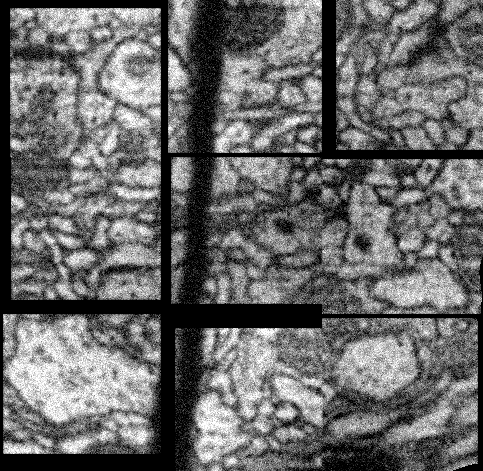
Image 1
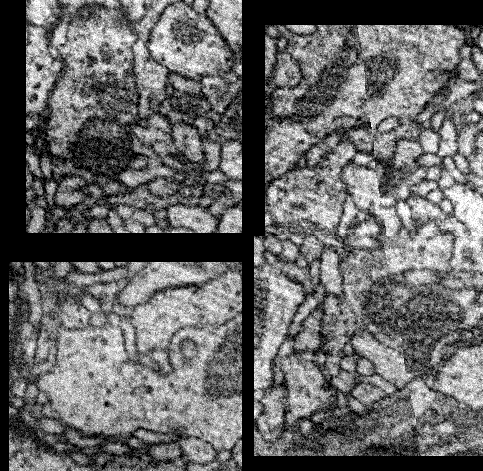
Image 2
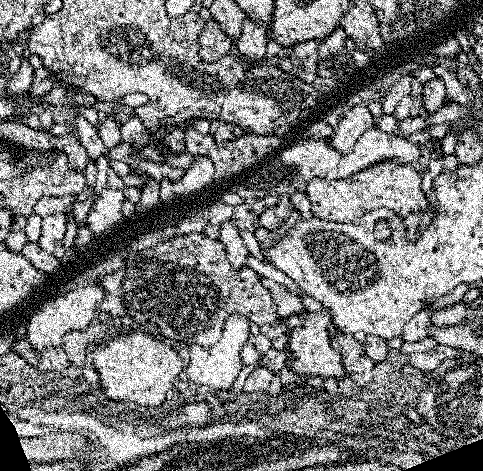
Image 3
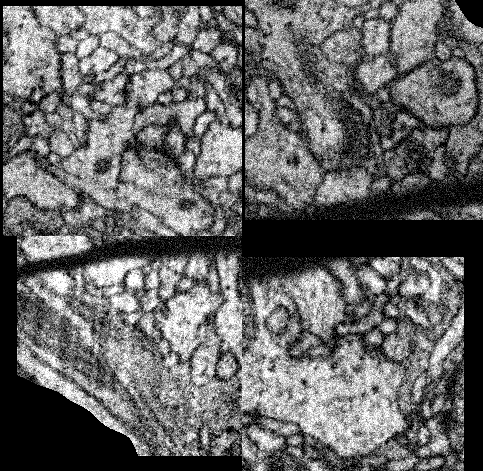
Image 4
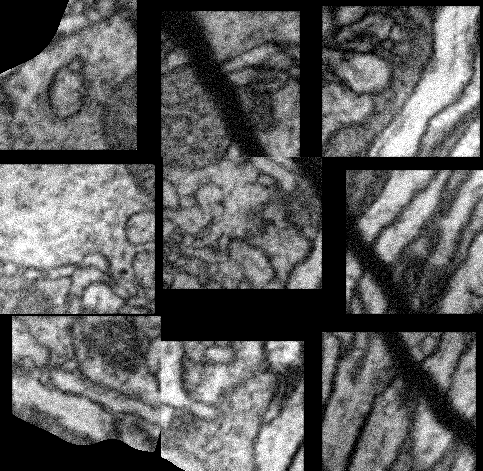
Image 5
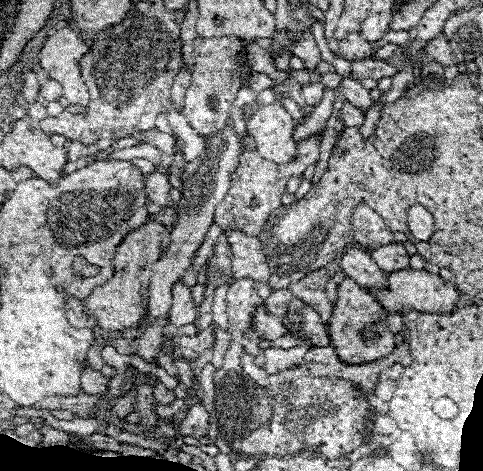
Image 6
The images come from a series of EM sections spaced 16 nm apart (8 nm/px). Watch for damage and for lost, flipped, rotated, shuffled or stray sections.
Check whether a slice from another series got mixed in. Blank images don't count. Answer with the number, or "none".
5

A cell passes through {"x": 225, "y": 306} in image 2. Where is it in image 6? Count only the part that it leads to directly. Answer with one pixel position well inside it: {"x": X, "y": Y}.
{"x": 122, "y": 303}

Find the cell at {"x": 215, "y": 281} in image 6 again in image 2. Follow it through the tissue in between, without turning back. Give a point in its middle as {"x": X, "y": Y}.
{"x": 236, "y": 193}

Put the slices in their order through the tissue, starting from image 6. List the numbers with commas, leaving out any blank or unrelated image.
6, 1, 4, 3, 2

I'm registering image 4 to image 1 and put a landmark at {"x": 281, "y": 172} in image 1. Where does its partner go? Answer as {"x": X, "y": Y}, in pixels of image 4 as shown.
{"x": 208, "y": 148}

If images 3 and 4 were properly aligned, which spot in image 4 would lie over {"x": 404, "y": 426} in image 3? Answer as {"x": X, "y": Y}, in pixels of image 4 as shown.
{"x": 190, "y": 442}

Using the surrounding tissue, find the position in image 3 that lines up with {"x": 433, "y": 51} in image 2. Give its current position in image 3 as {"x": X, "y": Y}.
{"x": 62, "y": 47}

